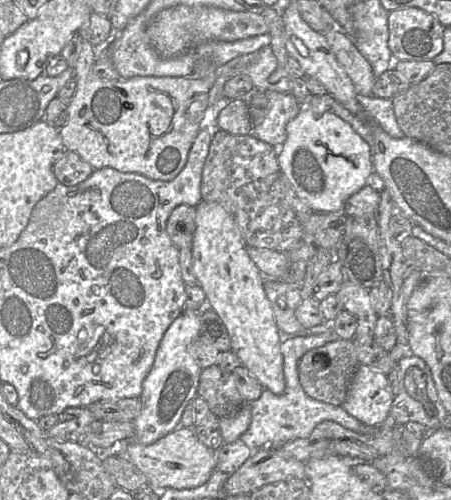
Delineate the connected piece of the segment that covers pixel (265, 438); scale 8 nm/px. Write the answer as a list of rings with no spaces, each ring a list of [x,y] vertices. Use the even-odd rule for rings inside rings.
[[[333,331],[321,334],[294,336],[281,344],[283,356],[283,372],[285,378],[285,390],[281,395],[276,395],[264,388],[261,396],[248,403],[251,408],[252,419],[250,426],[240,440],[252,451],[267,446],[285,444],[286,442],[308,438],[315,427],[323,421],[334,421],[346,429],[357,433],[370,431],[374,427],[367,427],[355,417],[347,413],[344,407],[321,402],[309,397],[303,390],[298,374],[298,362],[308,351],[321,347],[336,339]]]

